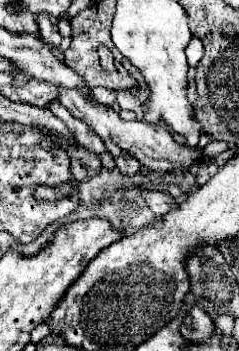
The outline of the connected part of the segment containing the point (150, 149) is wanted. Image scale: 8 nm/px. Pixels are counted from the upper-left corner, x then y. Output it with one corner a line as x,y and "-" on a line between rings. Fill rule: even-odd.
58,88
58,100
70,108
70,112
74,112
74,116
82,118
102,140
112,138
120,148
128,150
130,154
134,154
140,164
144,168
150,170
158,170
158,172
166,172
166,170
188,170
202,154
194,148
186,148
180,146
172,140
172,136
164,130
164,128
150,128
150,124
142,124
138,120
126,122
120,118
120,114
106,104
90,104
90,100
86,100
86,96
82,96
82,92
74,92
74,88

